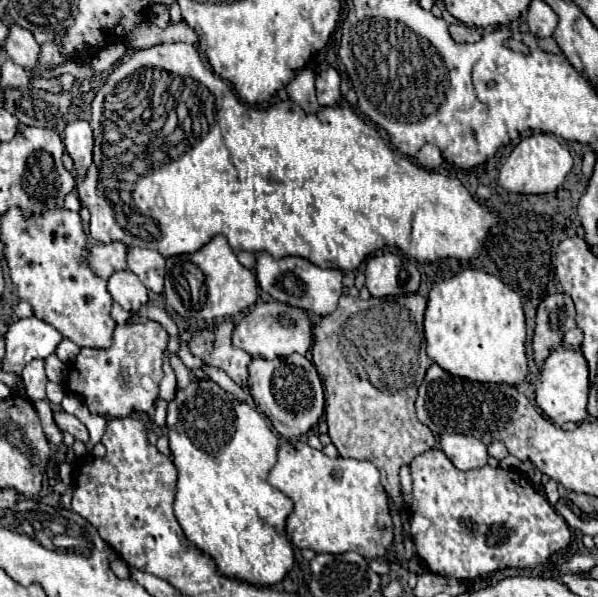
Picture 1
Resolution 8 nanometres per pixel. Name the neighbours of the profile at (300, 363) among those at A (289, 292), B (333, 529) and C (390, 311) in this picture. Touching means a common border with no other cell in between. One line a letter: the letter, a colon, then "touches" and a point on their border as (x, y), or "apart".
A: apart
B: touches (292, 438)
C: touches (321, 383)

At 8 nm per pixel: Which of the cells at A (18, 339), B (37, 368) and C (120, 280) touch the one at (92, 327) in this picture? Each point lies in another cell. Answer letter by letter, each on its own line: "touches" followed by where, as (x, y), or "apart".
A: touches (51, 325)
B: apart
C: touches (108, 291)

